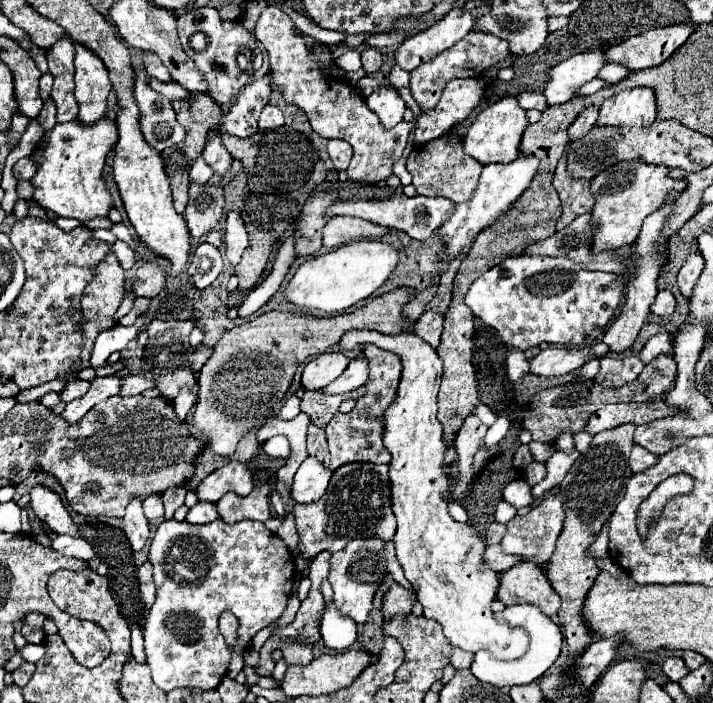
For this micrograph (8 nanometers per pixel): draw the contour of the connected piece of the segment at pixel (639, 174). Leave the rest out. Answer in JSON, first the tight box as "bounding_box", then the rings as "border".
{"bounding_box":[591,161,687,253],"border":[[[627,161],[627,163],[615,163],[615,167],[601,171],[591,181],[591,193],[597,199],[597,203],[591,211],[593,221],[597,223],[591,253],[601,253],[601,251],[631,245],[643,227],[643,219],[649,213],[663,207],[671,193],[681,193],[687,187],[685,179],[667,177],[669,171],[671,169],[667,169],[665,165]]]}

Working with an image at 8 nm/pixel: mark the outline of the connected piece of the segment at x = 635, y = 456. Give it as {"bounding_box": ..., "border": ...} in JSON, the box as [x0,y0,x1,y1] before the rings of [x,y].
{"bounding_box":[629,445,657,473],"border":[[[633,445],[629,465],[631,465],[633,473],[639,473],[639,471],[645,471],[647,467],[653,467],[653,465],[655,465],[655,459],[657,459],[657,455],[649,453],[647,449],[643,449],[643,447],[639,447],[639,445]]]}

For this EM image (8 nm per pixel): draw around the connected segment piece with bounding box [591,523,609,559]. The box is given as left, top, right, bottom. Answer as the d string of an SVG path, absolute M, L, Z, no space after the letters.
M605 523L605 527L603 527L603 531L599 533L597 541L591 545L591 553L593 553L593 557L595 557L595 559L599 559L599 557L607 557L607 545L609 545L609 539L607 539L607 523Z

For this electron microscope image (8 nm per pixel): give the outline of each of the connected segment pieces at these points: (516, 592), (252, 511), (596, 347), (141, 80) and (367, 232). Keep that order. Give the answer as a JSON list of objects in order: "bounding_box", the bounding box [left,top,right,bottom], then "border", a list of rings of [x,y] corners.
[{"bounding_box":[497,561,559,617],"border":[[[531,561],[517,563],[501,575],[497,599],[505,605],[537,605],[549,617],[559,611],[559,595],[553,591],[545,573]]]},{"bounding_box":[217,485,271,523],"border":[[[263,485],[259,489],[253,489],[247,497],[239,497],[235,493],[227,493],[217,501],[217,513],[219,519],[225,523],[237,523],[243,519],[255,519],[255,521],[267,521],[271,517],[271,505],[269,505],[269,485]]]},{"bounding_box":[529,343,607,377],"border":[[[593,343],[587,347],[547,347],[537,357],[529,361],[531,373],[541,377],[559,377],[581,369],[591,359],[601,359],[607,355],[605,343]]]},{"bounding_box":[135,71,187,151],"border":[[[145,71],[135,75],[135,99],[141,107],[141,131],[153,149],[163,151],[185,139],[187,133],[177,123],[171,101],[147,87]]]},{"bounding_box":[323,217,393,249],"border":[[[333,217],[323,229],[323,245],[325,249],[337,249],[351,241],[377,239],[389,233],[393,233],[391,227],[379,227],[355,217]]]}]

